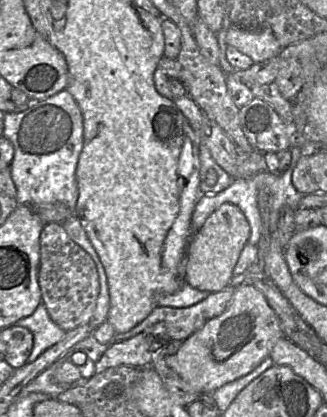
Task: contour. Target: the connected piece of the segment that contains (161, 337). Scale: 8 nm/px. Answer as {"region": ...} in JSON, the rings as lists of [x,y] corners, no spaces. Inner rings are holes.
{"region":[[[228,285],[218,292],[210,293],[205,299],[186,308],[156,306],[142,322],[128,332],[116,333],[106,344],[99,343],[90,334],[64,352],[50,367],[31,380],[20,391],[18,396],[25,396],[30,393],[44,393],[56,399],[62,392],[84,385],[92,376],[108,368],[121,365],[150,366],[154,358],[160,354],[161,348],[164,349],[172,341],[186,340],[194,332],[202,328],[207,321],[221,315],[228,306],[234,291],[235,287]],[[153,343],[157,343],[157,345],[151,348]],[[67,360],[71,360],[73,364],[78,366],[81,376],[72,383],[57,383],[54,380],[54,373]]]}

